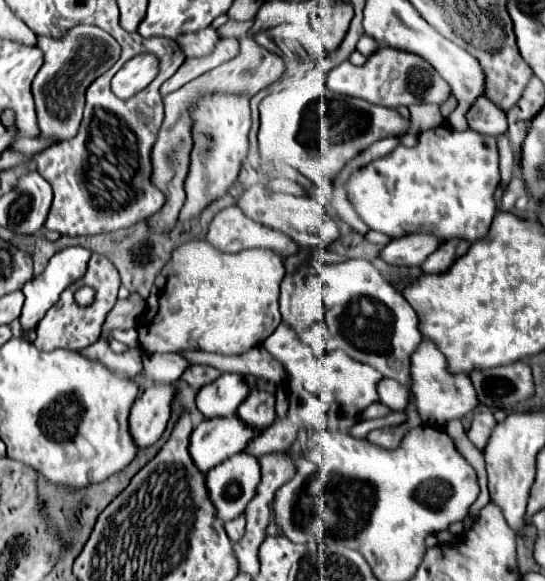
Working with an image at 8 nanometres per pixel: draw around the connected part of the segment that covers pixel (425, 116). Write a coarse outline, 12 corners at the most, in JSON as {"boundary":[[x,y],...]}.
{"boundary":[[436,104],[410,108],[410,134],[444,124]]}

